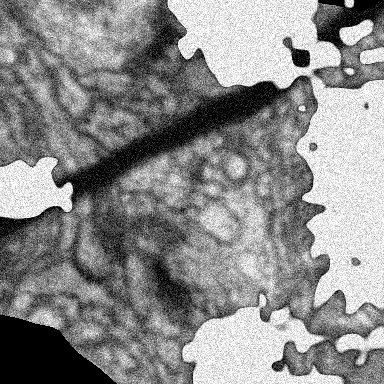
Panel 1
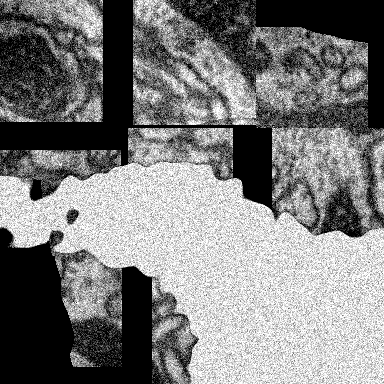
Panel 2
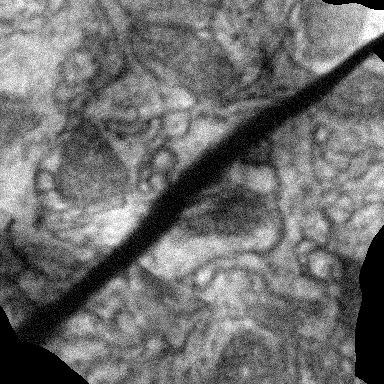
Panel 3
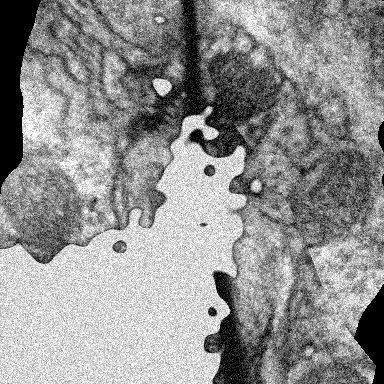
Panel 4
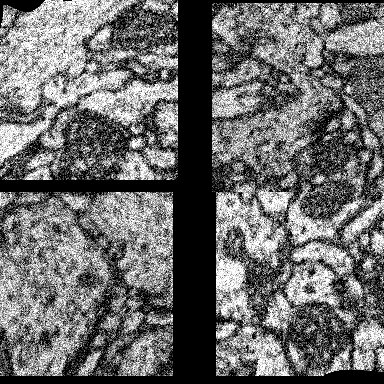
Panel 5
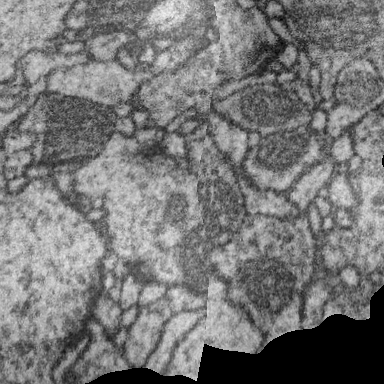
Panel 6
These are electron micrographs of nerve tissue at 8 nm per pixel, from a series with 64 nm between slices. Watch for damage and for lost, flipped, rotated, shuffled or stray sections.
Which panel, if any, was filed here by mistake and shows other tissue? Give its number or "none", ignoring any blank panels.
2

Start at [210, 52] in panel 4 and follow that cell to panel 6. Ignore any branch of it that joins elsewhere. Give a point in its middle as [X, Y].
[17, 165]

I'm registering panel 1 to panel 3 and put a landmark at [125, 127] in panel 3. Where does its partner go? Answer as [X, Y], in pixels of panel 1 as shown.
[278, 122]

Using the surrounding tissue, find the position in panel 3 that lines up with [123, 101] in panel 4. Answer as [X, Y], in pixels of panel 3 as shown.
[136, 320]

